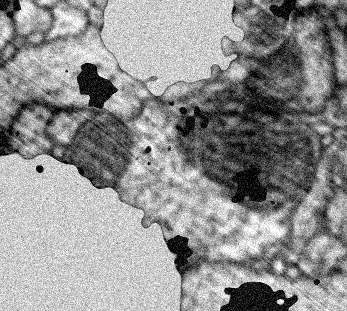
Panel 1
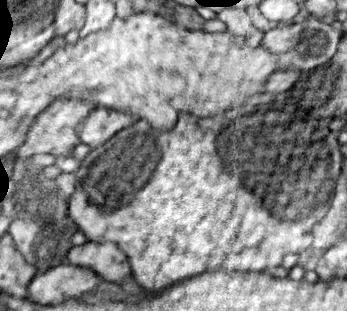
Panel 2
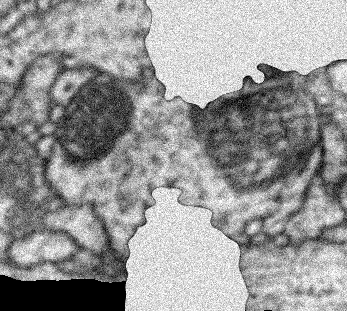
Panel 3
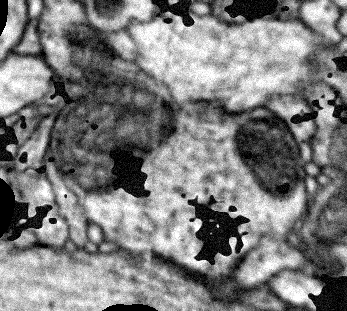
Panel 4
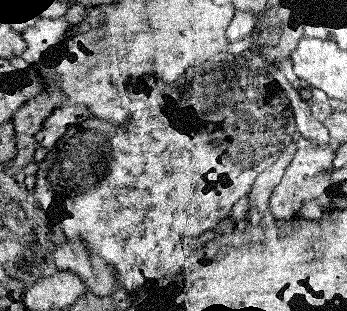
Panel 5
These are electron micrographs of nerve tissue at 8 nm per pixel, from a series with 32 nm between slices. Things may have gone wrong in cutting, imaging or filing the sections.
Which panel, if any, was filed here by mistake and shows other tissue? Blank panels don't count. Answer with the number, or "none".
none

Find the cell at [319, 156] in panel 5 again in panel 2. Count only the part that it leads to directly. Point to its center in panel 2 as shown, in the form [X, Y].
[346, 256]

